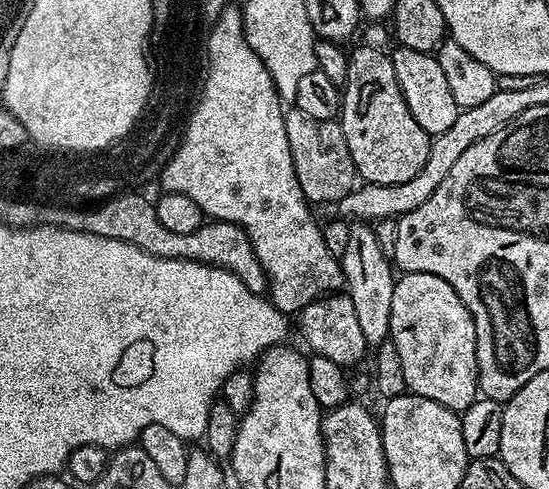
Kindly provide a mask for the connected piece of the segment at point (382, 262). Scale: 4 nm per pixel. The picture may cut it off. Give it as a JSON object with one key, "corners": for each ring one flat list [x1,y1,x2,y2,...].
{"corners":[[366,221,353,224,348,233,348,249,340,257,345,294,349,295,356,309,356,321,364,333,364,341,371,348,378,348,390,337,392,321,392,289,396,278,391,256,380,249,373,226]]}

